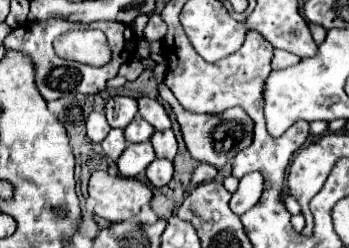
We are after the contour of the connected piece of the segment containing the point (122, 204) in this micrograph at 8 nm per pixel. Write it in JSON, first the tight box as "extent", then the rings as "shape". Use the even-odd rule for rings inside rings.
{"extent":[88,172,152,222],"shape":[[[92,172],[88,194],[96,200],[94,214],[110,222],[134,218],[152,198],[152,192],[144,182],[136,178],[108,176],[106,172]]]}

